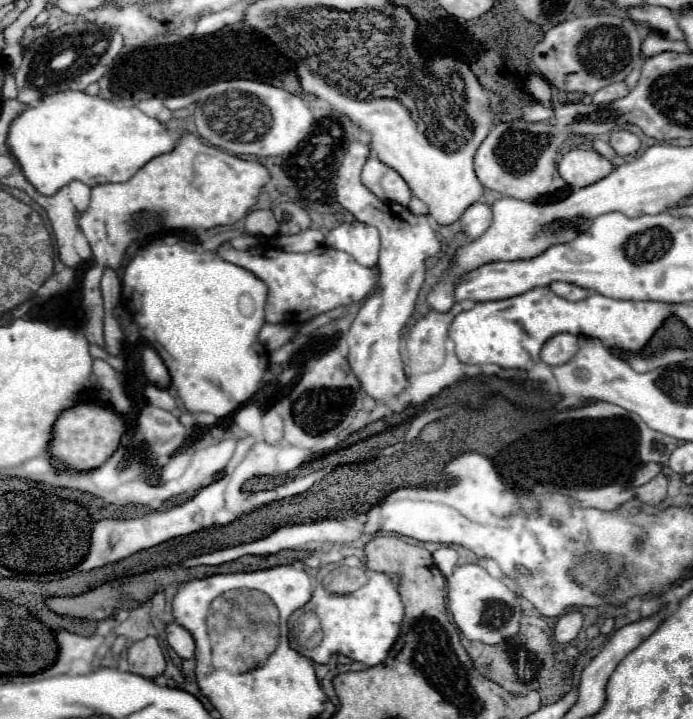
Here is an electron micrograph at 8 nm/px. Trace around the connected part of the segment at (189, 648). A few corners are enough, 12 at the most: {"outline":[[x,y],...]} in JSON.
{"outline":[[178,623],[166,625],[170,647],[182,659],[192,659],[196,643]]}

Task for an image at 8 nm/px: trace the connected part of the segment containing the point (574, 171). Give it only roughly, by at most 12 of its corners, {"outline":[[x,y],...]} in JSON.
{"outline":[[572,149],[558,163],[570,187],[588,187],[614,165],[594,149]]}

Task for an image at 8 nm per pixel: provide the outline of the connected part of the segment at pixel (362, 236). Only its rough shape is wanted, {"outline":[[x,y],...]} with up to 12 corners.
{"outline":[[354,221],[332,229],[326,245],[376,267],[380,235]]}

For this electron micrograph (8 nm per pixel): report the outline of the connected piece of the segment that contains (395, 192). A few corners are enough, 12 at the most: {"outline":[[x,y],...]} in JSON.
{"outline":[[376,157],[362,183],[380,199],[408,205],[406,181]]}

